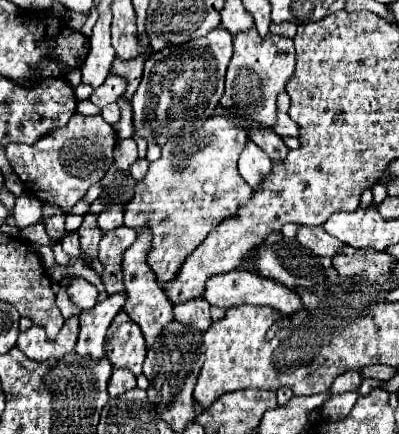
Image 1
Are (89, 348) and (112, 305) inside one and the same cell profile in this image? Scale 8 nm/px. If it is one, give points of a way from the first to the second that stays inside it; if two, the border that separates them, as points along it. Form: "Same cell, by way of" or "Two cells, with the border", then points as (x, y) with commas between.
Same cell, by way of (91, 347)

